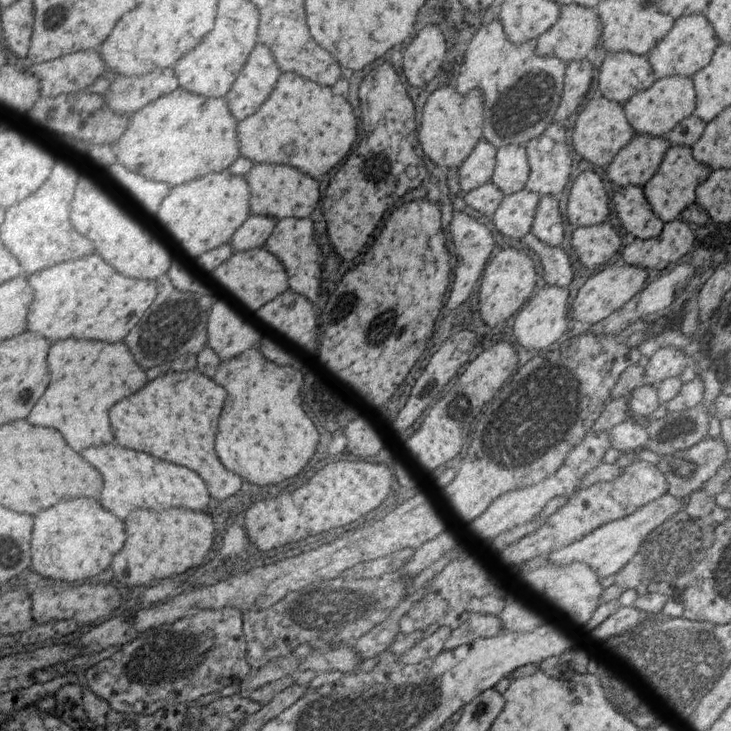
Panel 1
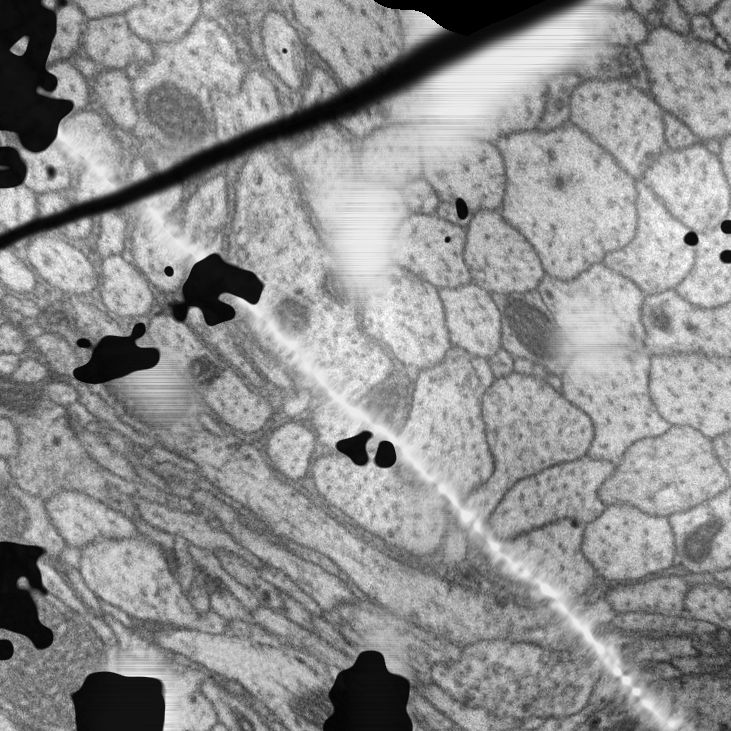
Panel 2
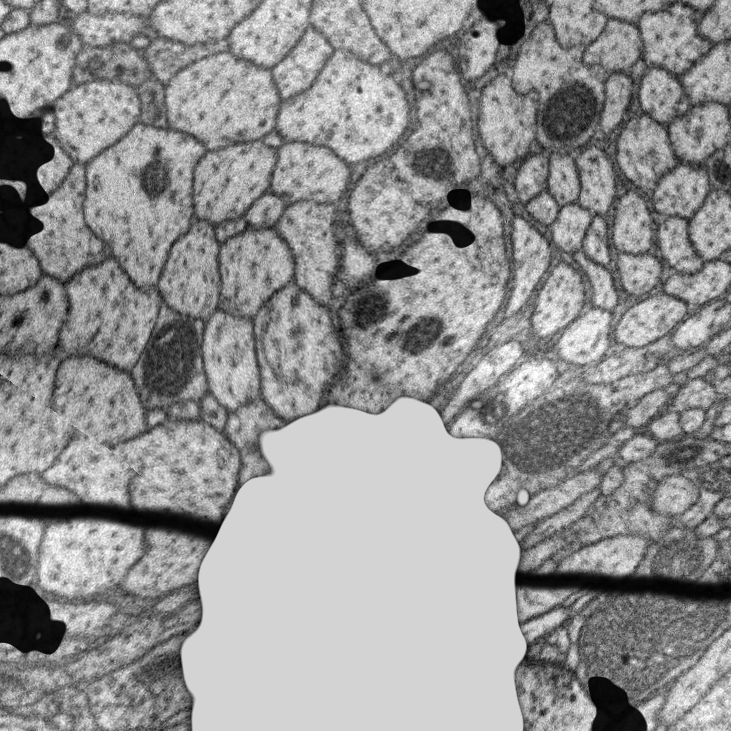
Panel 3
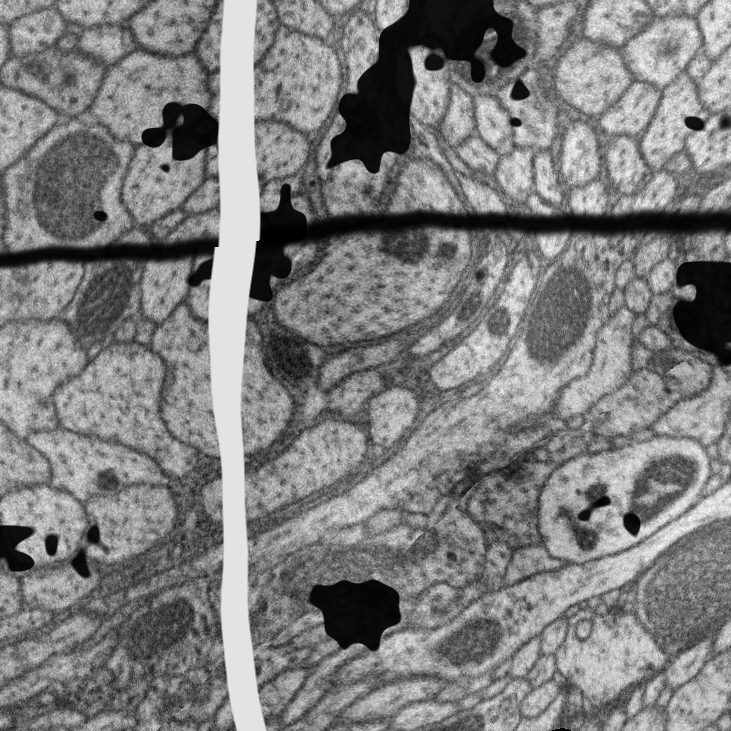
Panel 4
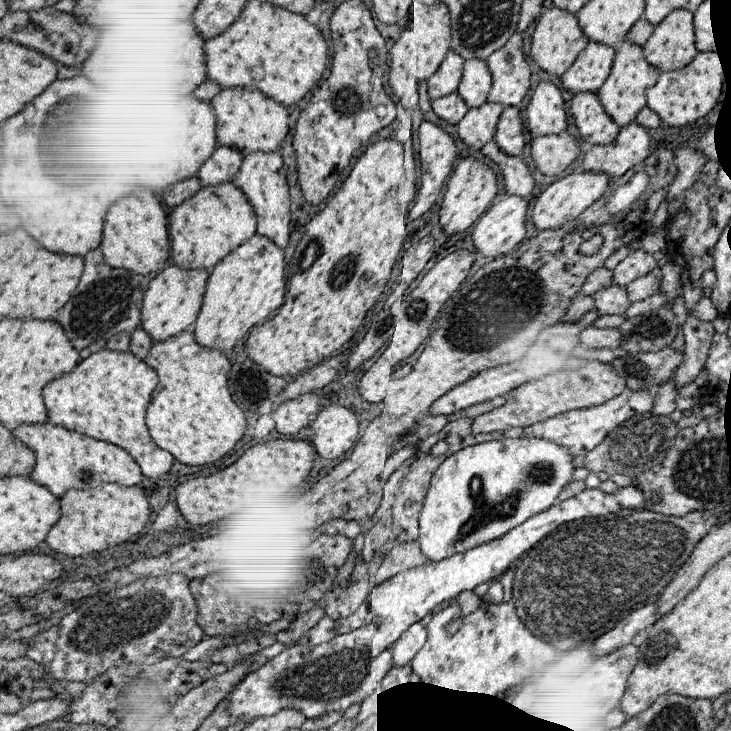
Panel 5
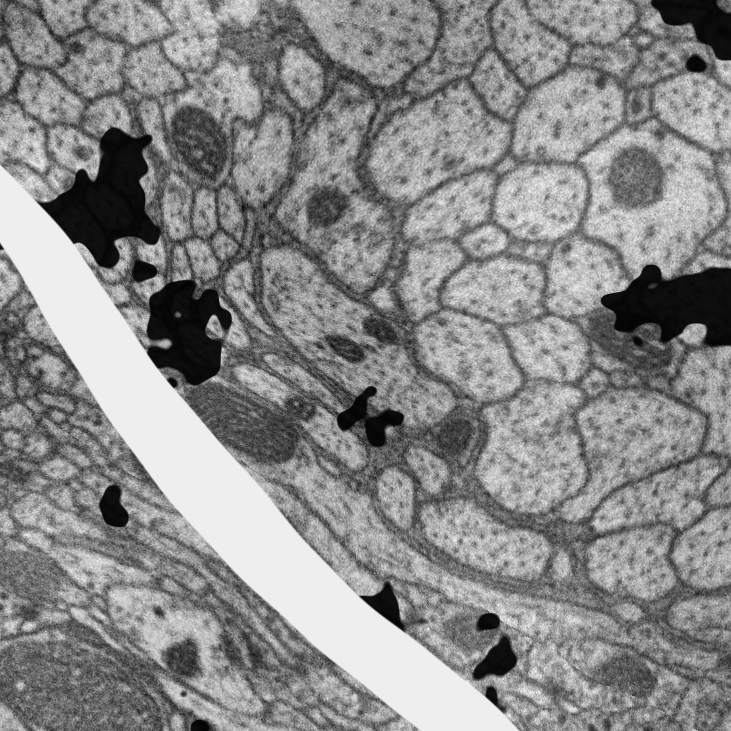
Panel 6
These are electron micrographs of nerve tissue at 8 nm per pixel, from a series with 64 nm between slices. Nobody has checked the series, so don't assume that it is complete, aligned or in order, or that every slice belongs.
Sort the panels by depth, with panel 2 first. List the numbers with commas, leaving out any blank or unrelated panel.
2, 3, 6, 1, 5, 4

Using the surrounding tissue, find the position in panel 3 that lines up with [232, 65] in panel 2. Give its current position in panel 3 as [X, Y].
[521, 67]

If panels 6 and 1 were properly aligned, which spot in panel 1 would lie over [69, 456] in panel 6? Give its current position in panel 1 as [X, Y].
[606, 421]

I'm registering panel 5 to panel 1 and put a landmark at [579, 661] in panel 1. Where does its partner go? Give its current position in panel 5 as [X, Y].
[492, 592]

